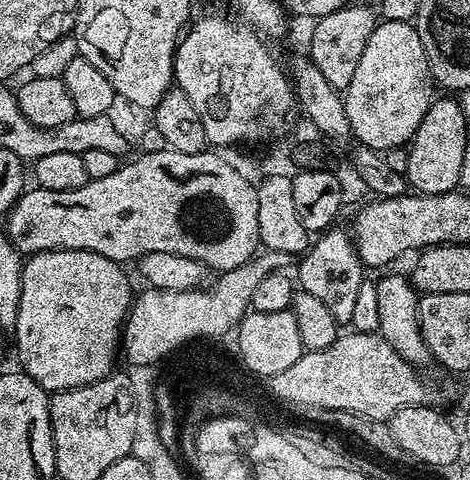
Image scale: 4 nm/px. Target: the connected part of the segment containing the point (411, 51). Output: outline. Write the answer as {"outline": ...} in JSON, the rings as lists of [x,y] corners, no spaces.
{"outline":[[[384,19],[377,22],[374,33],[370,33],[370,41],[366,41],[366,50],[358,60],[358,69],[350,80],[350,85],[342,93],[346,121],[350,121],[351,138],[359,146],[369,147],[381,153],[411,144],[418,125],[422,125],[422,117],[426,117],[426,109],[430,109],[434,98],[434,80],[432,70],[426,61],[426,49],[422,49],[422,37],[418,37],[412,23],[390,21]]]}

